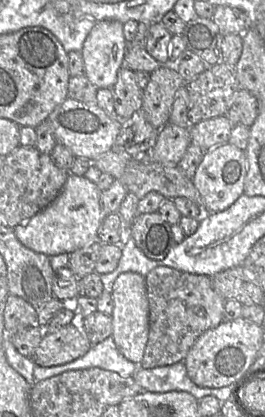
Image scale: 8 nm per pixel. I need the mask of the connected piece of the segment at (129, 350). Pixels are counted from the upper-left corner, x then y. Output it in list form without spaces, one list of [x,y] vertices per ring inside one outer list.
[[[131,271],[120,274],[113,284],[111,295],[114,301],[111,336],[118,351],[129,361],[139,365],[143,359],[149,333],[149,302],[145,277]]]

